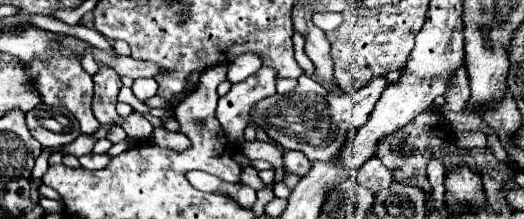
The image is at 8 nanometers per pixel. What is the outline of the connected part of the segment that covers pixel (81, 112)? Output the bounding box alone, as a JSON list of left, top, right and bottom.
[27,55,101,135]

